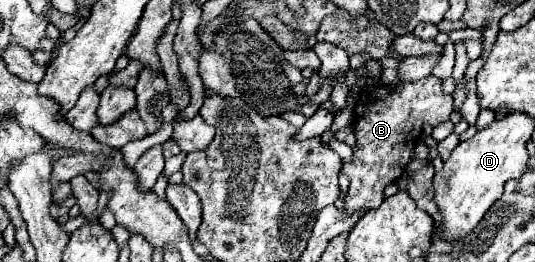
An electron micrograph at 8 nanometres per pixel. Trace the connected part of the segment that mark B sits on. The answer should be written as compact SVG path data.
M428 76L418 82L404 82L400 88L368 86L362 90L356 104L354 136L356 148L350 162L344 162L342 172L350 178L350 188L344 198L344 212L366 214L378 208L384 200L384 188L400 178L406 164L414 156L414 144L418 142L422 128L438 126L450 118L454 98L442 92L442 80Z

